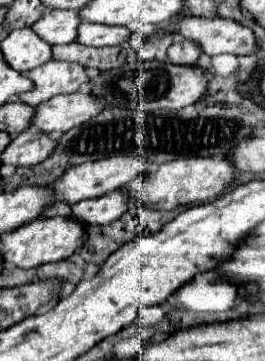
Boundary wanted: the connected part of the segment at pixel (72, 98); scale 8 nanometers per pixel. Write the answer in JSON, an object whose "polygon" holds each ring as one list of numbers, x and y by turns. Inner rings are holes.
{"polygon":[[71,93,71,95,57,95,47,103,35,107,33,125,41,133,55,133,61,135,71,127,83,125,87,119,99,115,103,111,103,103,89,93]]}

